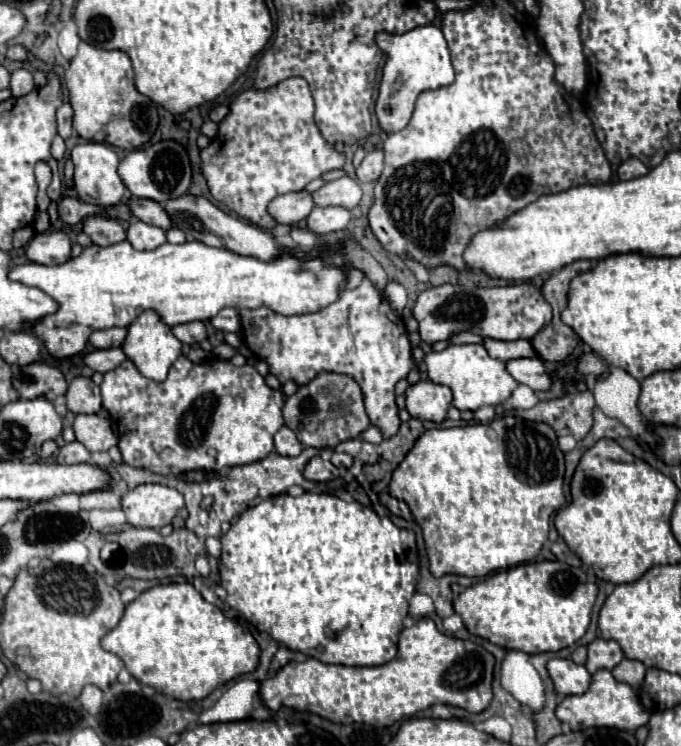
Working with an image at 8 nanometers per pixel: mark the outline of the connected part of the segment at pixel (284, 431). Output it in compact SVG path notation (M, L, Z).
M288 427L278 429L278 433L274 435L274 445L280 455L294 457L294 455L300 455L300 451L302 451L302 443L296 439L294 431Z

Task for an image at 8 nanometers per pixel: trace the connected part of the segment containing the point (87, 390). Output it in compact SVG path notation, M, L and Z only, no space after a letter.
M76 377L68 387L66 405L74 415L98 413L102 409L98 385L94 385L94 381L88 377Z

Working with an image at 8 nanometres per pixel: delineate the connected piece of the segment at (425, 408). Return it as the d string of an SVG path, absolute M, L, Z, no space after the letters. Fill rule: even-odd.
M418 381L406 387L406 411L422 421L444 421L452 403L452 391L432 381Z

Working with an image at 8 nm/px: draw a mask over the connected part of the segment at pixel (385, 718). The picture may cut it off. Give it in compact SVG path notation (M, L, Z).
M428 617L418 619L412 627L400 633L398 641L398 655L378 667L344 667L344 665L328 665L314 657L308 657L302 663L290 661L282 667L272 679L260 683L260 697L266 707L272 711L284 707L292 707L298 711L310 711L320 717L326 717L334 723L366 723L372 727L390 727L402 717L410 717L418 711L428 709L436 703L448 703L462 707L470 713L484 711L492 701L492 679L494 679L494 665L496 659L484 647L462 641L438 631L436 623Z

